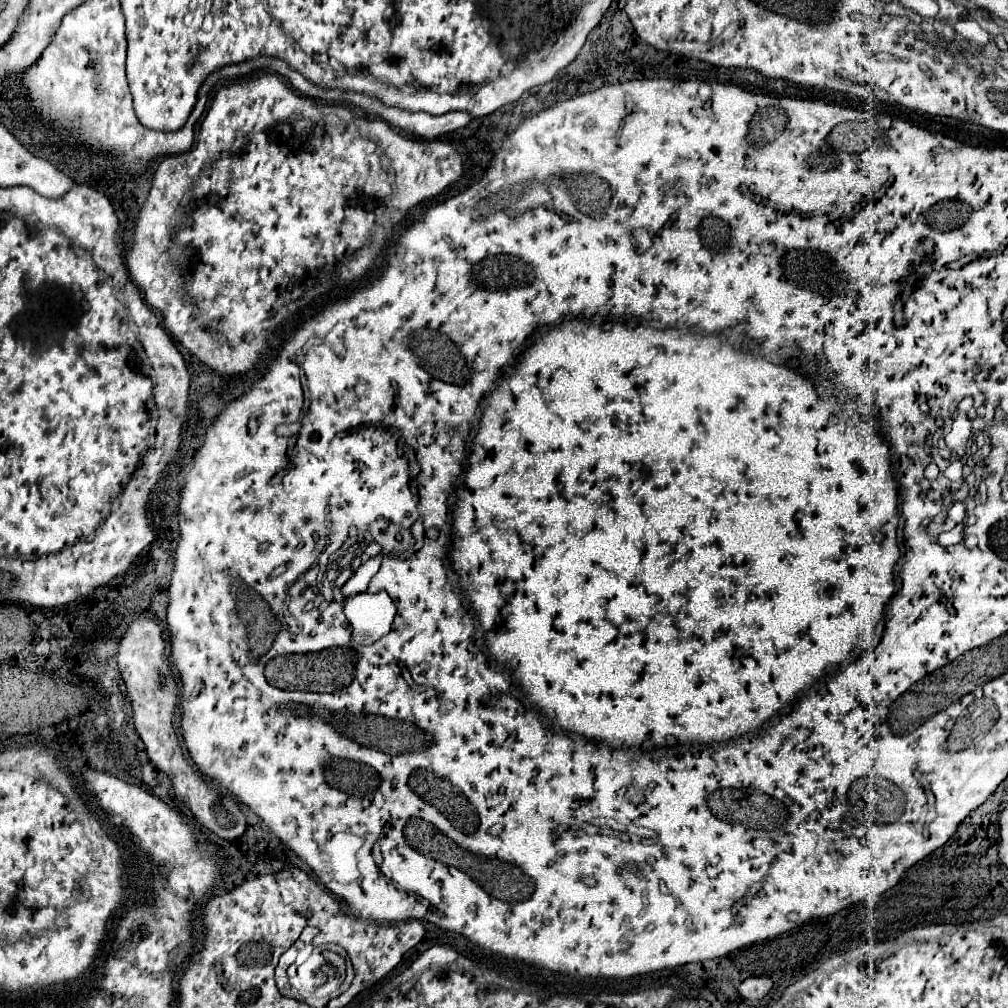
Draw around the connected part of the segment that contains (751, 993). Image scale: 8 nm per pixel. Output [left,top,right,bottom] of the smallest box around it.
[738,977,772,999]

